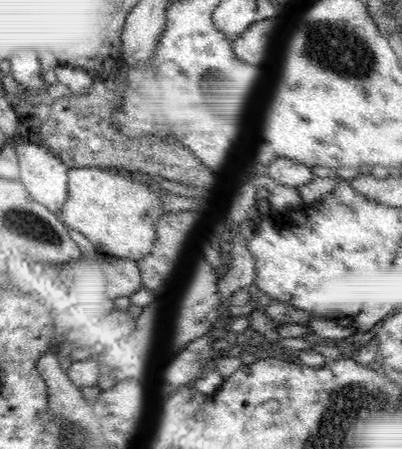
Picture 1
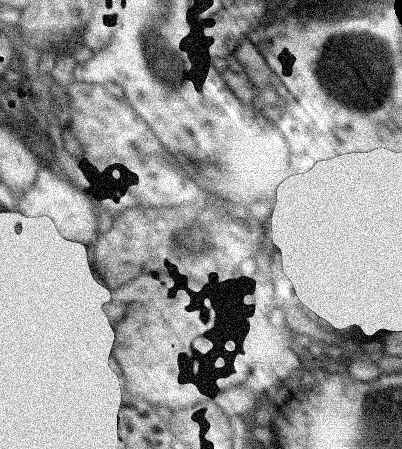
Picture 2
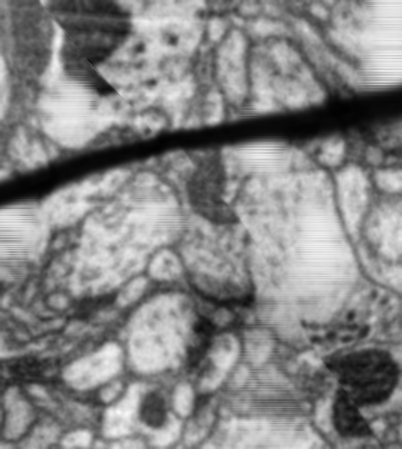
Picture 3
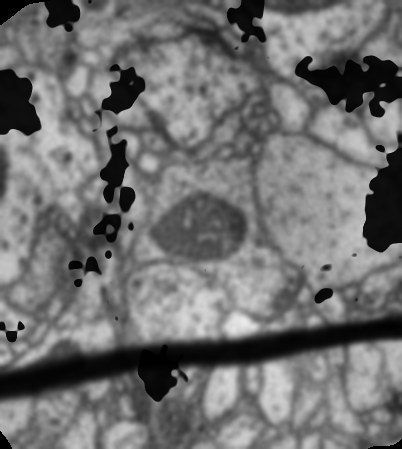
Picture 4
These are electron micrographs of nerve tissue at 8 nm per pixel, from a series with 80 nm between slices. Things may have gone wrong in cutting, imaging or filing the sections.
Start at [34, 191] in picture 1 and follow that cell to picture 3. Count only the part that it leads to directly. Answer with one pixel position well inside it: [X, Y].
[84, 375]

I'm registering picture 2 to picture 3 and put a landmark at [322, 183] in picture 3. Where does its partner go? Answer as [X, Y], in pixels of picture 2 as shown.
[241, 367]

